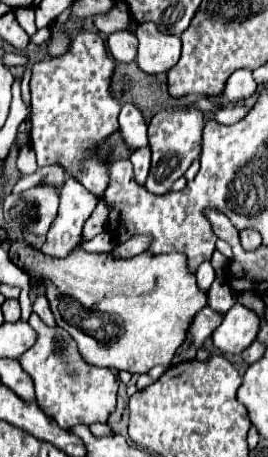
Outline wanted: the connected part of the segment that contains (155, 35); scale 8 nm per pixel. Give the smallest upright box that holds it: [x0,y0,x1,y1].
[136,22,180,74]

